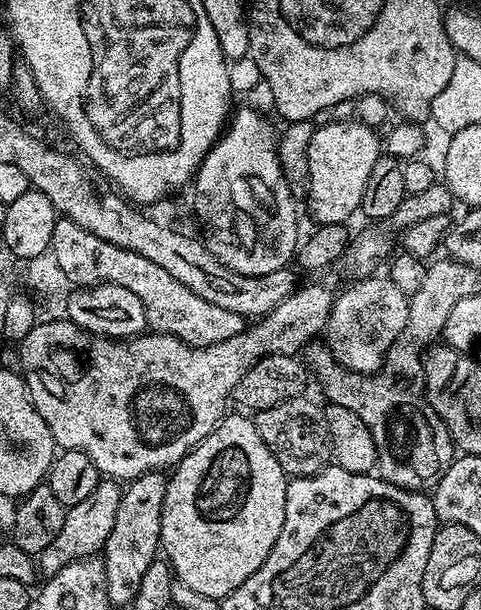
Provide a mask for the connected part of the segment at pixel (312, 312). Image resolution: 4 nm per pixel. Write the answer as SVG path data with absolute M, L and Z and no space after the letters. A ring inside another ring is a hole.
M301 284L289 297L282 299L282 303L278 303L278 307L274 307L274 311L270 311L263 319L249 324L241 333L234 335L234 339L222 339L222 343L208 345L205 349L197 345L188 345L185 341L179 341L177 337L171 337L165 333L145 331L138 337L113 339L111 337L98 337L94 333L88 333L85 329L78 327L73 321L67 319L61 319L61 321L41 320L25 335L23 341L19 342L19 372L22 374L24 382L28 385L28 394L32 397L32 406L36 408L38 415L42 415L46 427L50 427L50 435L56 441L57 446L61 450L73 449L74 451L82 451L86 455L90 455L90 459L94 459L94 463L105 478L119 479L121 482L127 483L149 471L168 471L176 466L215 427L221 417L225 416L226 408L224 409L224 404L230 401L230 398L235 394L236 385L240 382L240 376L259 357L274 355L275 353L281 353L287 357L296 357L303 354L304 348L313 344L319 338L316 337L319 333L321 336L327 330L333 300L333 290L328 290L326 286Z

